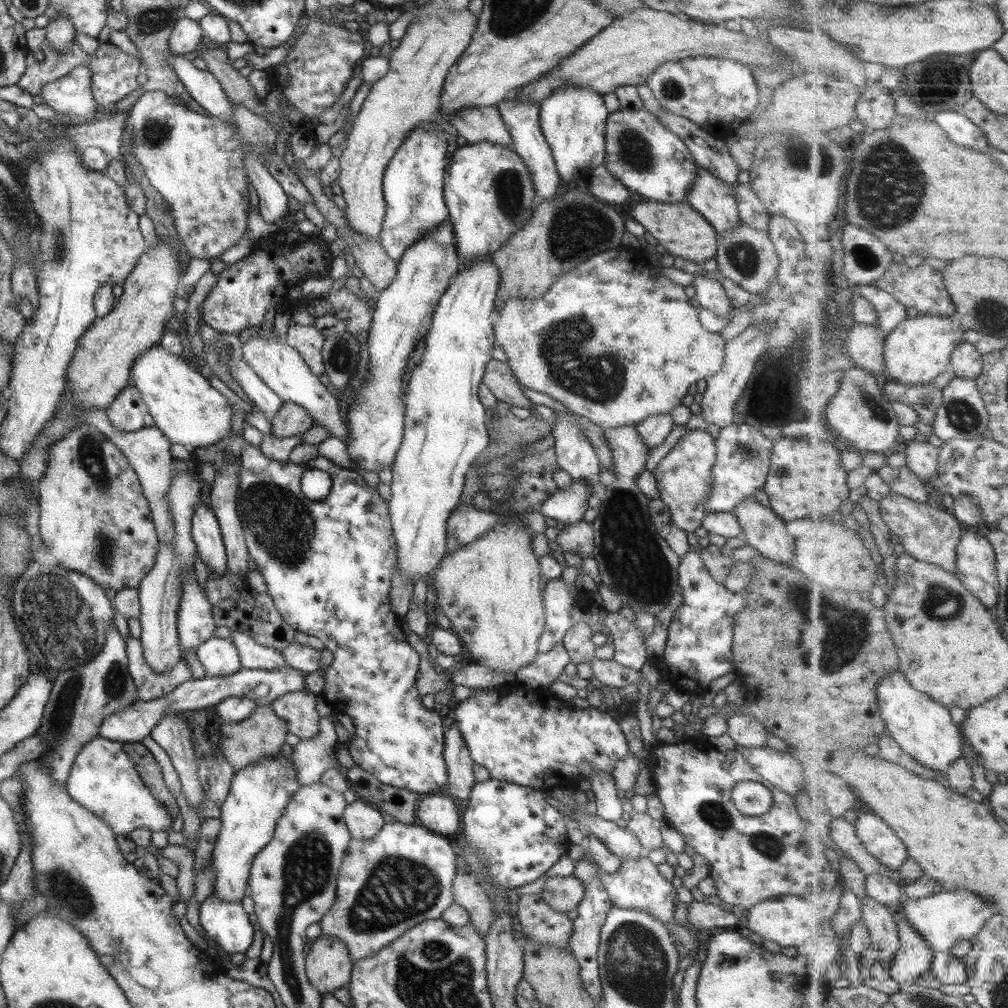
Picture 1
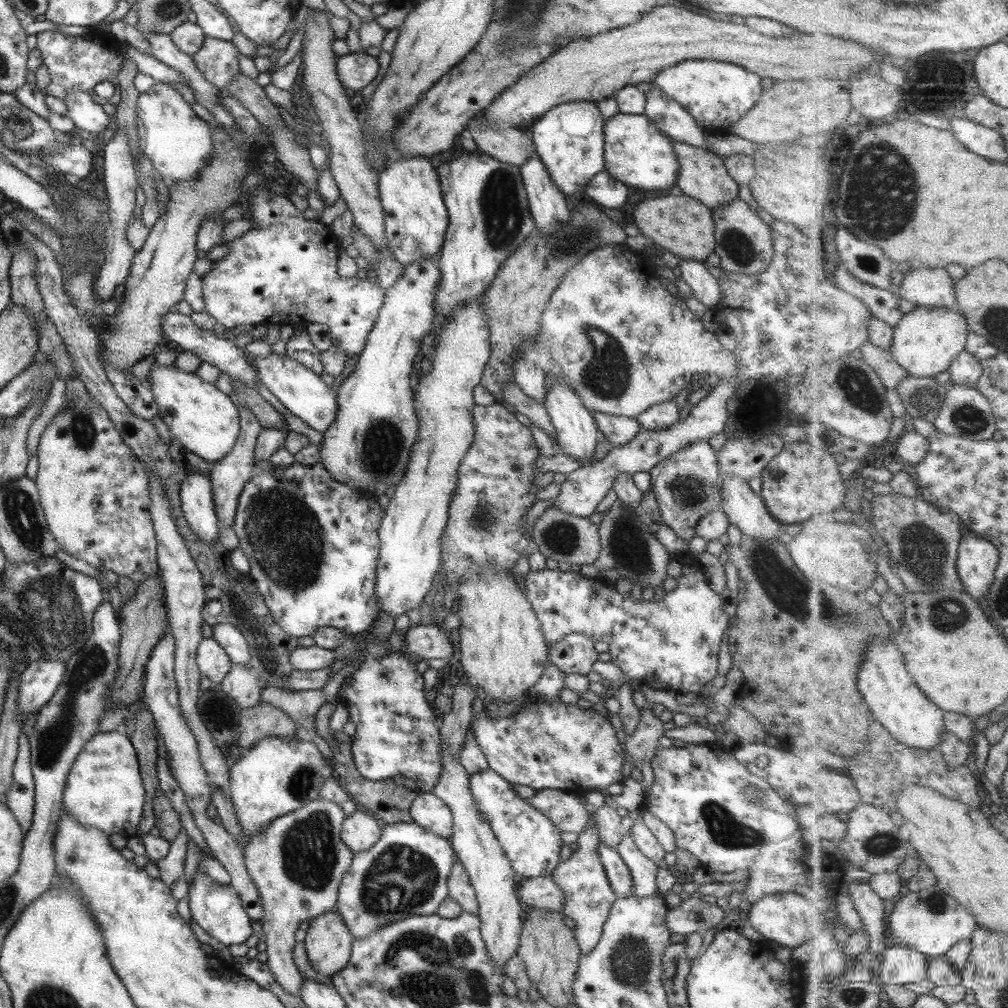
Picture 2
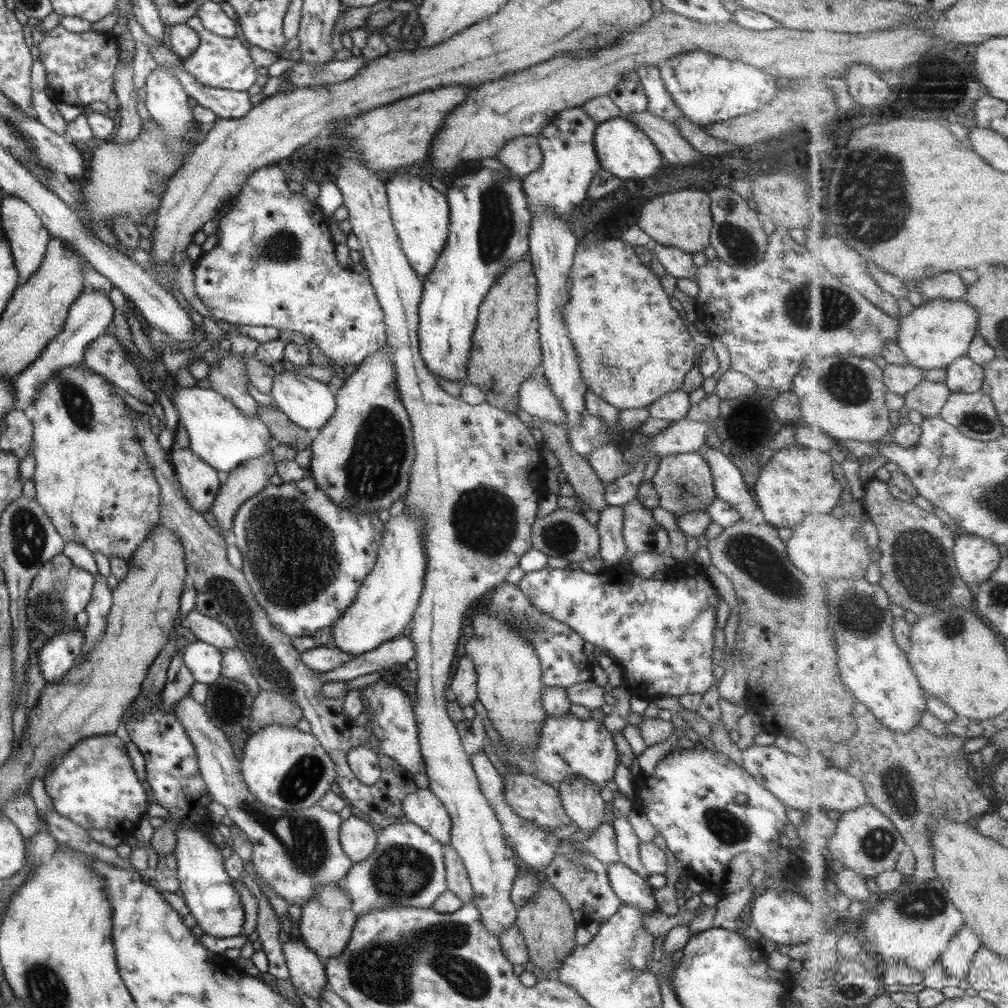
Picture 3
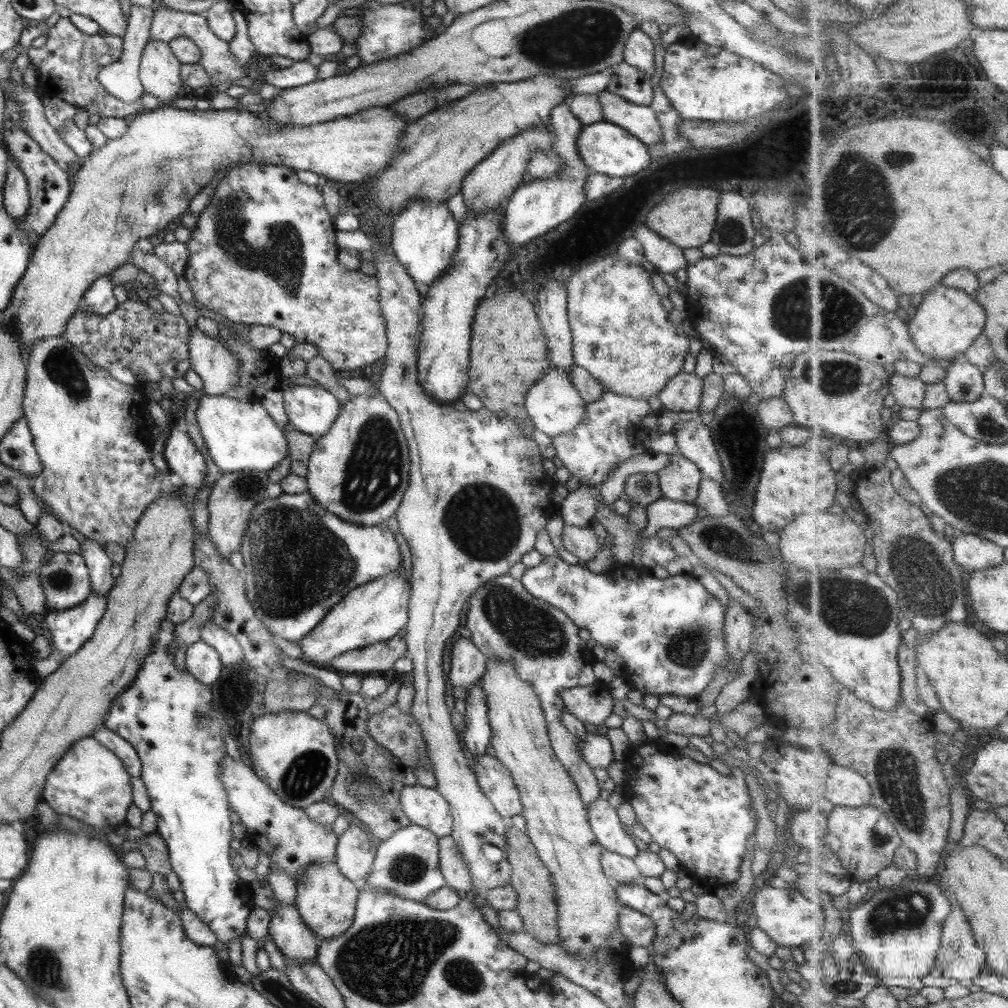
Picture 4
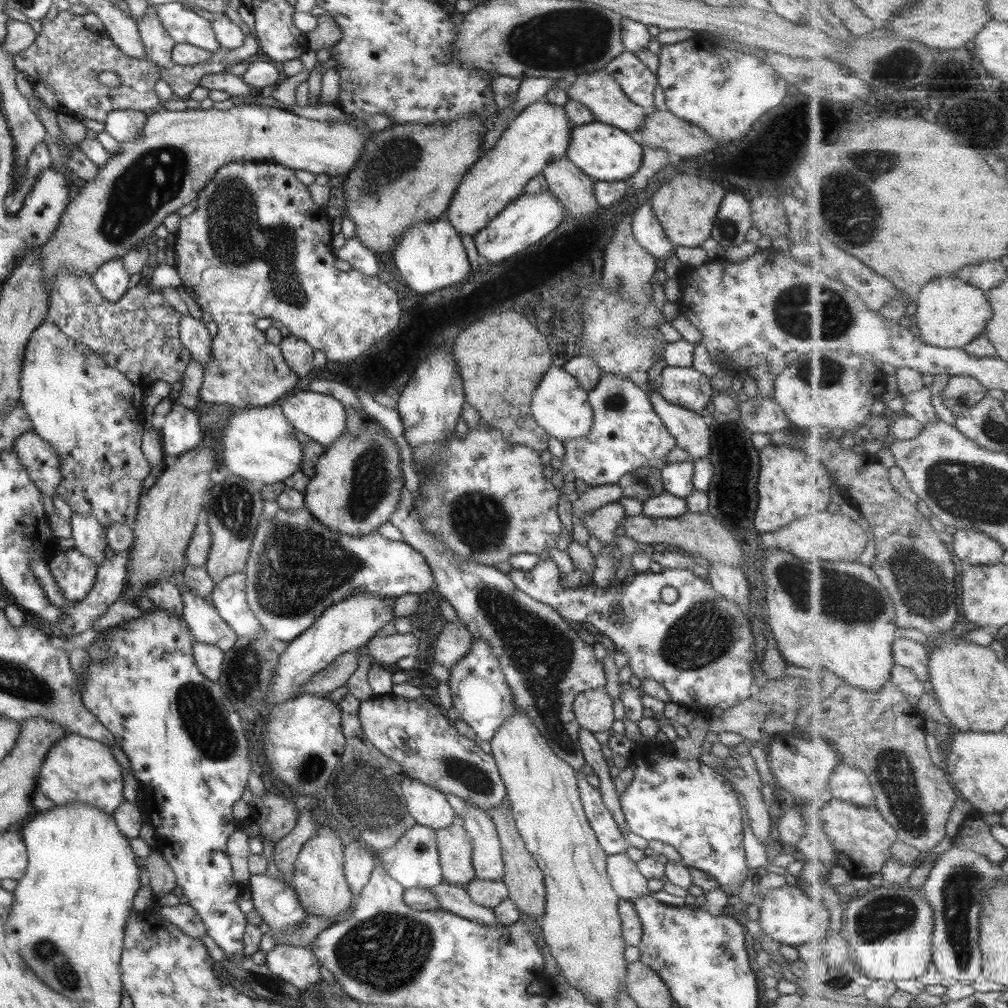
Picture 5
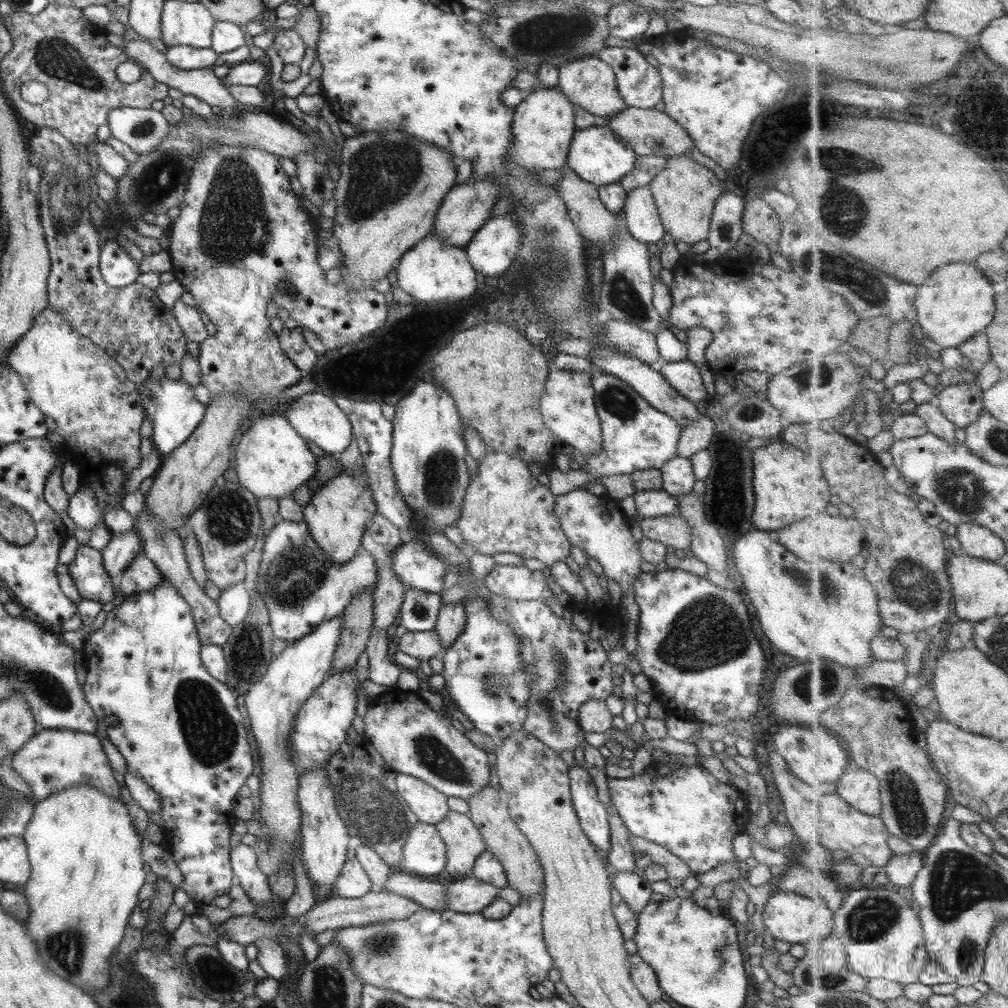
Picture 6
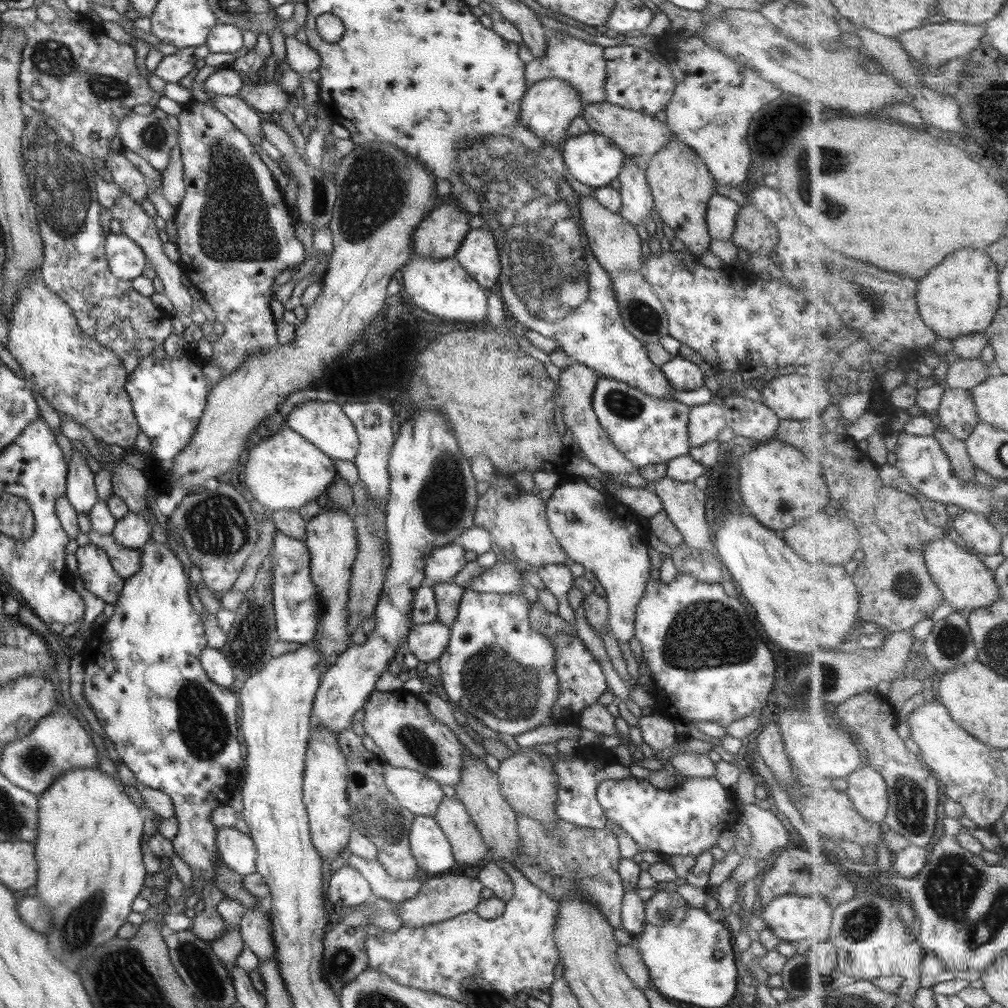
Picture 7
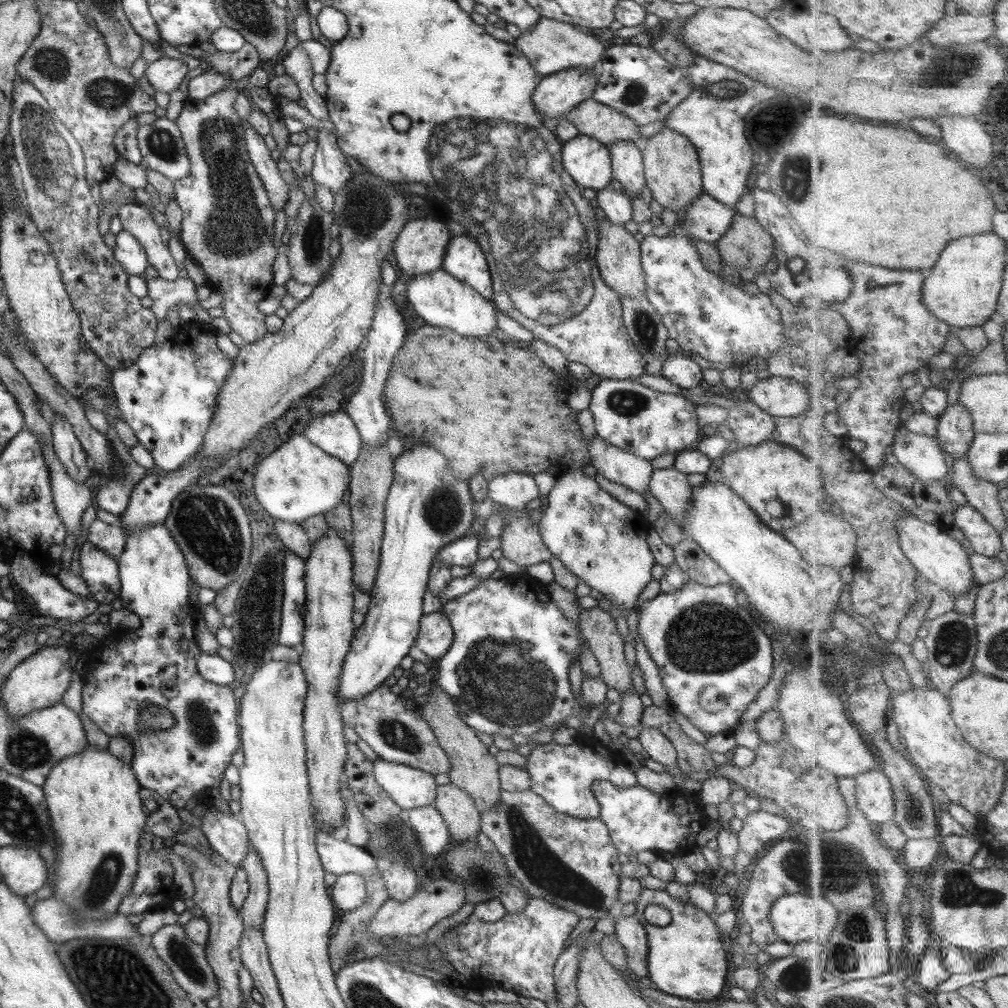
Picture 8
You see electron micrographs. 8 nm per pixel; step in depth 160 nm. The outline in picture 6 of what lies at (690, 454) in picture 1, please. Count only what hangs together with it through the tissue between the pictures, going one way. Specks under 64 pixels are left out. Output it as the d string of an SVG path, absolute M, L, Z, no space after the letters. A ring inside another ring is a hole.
M679 455L674 456L667 460L659 470L663 492L678 497L692 490L696 478L689 459Z

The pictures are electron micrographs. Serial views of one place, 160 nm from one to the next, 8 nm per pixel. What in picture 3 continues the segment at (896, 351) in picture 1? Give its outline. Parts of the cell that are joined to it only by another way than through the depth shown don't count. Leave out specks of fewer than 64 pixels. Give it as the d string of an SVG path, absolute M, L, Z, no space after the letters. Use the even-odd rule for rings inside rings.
M931 300L922 302L920 307L911 310L908 316L899 320L898 344L903 354L907 356L909 365L921 370L945 369L949 368L958 359L967 357L969 350L972 348L973 339L979 332L979 312L966 300Z

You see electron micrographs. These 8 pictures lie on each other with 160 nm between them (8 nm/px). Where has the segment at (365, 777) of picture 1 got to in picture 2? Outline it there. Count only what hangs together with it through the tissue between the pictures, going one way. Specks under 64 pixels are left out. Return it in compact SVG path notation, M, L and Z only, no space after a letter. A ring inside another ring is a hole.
M335 731L333 733L333 740L335 740L335 744L337 745L337 747L332 749L331 765L333 775L336 782L341 784L341 787L348 793L356 806L368 812L373 818L382 820L385 825L412 822L412 818L409 815L409 808L411 802L420 794L418 784L403 777L385 778L385 780L377 782L366 780L357 773L352 760L350 753L352 737L342 731Z

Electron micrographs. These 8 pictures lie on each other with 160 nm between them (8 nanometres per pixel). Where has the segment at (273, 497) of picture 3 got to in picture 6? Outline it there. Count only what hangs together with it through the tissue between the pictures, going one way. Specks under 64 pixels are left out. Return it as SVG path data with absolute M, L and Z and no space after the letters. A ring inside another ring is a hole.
M282 520L264 537L260 568L252 585L257 588L268 610L274 638L286 642L313 632L321 623L342 614L351 597L376 583L375 560L358 549L345 565L331 563L313 542L306 524ZM412 540L394 550L391 572L407 589L438 593L443 590L443 576L447 570L445 564L432 553L429 545Z

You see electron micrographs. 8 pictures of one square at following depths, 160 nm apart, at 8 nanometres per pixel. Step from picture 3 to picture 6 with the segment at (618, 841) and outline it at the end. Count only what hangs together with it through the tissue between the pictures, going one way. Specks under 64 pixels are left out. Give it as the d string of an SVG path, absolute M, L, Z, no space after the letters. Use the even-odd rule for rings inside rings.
M569 767L569 791L573 813L577 817L581 833L599 852L607 854L611 848L605 809L597 799L596 786L586 770Z

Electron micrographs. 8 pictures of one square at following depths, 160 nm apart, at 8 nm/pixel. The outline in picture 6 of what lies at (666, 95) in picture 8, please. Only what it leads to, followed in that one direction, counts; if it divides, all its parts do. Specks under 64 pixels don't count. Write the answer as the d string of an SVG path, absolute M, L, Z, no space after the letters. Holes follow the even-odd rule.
M603 47L596 57L612 68L618 95L627 107L653 109L653 106L662 100L662 80L659 71L645 61L644 55L637 51L637 48Z

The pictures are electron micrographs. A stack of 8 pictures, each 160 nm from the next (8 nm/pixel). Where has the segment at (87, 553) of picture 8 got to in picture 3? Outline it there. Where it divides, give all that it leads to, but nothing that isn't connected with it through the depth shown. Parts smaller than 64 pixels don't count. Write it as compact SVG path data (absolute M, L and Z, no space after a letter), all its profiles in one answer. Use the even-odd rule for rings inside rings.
M56 554L51 560L46 561L32 580L28 590L26 604L26 627L35 630L37 634L49 638L55 633L72 629L75 614L85 610L91 598L91 589L94 575L73 566L72 562L62 555Z

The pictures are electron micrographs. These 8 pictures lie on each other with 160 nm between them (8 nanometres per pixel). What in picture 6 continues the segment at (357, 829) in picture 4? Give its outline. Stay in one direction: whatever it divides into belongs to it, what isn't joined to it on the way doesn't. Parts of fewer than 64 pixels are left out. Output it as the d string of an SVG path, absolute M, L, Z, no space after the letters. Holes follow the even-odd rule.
M357 859L346 860L334 882L333 896L345 899L357 899L367 895L372 882L364 873Z

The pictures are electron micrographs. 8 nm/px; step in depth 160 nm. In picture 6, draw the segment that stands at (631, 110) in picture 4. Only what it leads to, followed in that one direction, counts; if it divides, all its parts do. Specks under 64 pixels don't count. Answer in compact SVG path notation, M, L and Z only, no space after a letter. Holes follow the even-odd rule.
M589 55L582 59L573 59L561 65L558 68L558 81L557 89L574 105L596 116L600 124L606 124L606 120L611 115L627 107L623 99L618 95L612 68L601 62L595 55Z

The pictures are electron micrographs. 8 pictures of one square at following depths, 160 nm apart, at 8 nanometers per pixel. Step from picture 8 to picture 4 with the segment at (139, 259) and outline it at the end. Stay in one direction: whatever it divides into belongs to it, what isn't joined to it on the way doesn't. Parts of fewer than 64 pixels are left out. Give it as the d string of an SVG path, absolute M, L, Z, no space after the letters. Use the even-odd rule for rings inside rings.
M109 275L100 276L89 285L88 290L85 290L78 309L87 314L97 314L97 316L105 316L105 314L113 312L117 306L113 288Z

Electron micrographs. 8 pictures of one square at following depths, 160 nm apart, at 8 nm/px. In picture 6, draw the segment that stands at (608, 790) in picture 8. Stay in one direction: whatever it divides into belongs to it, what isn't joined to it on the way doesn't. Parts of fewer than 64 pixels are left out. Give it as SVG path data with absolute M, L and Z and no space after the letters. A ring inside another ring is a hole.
M697 765L677 766L677 770L669 770L663 777L641 772L631 778L606 778L611 805L615 807L619 821L629 831L629 835L643 838L671 852L680 858L691 873L703 873L721 863L737 862L738 870L743 864L736 860L731 851L731 838L743 832L745 824L750 821L747 811L748 798L730 784L723 784L709 775Z

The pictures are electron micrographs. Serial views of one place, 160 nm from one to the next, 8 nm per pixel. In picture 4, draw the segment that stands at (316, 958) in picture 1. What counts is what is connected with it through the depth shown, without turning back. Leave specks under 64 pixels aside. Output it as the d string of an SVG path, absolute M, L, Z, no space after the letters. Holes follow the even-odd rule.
M317 861L310 865L302 866L294 876L294 885L296 888L295 908L299 917L303 919L305 926L312 930L318 939L328 939L342 933L353 920L356 899L359 887L347 880L335 863L329 861Z

